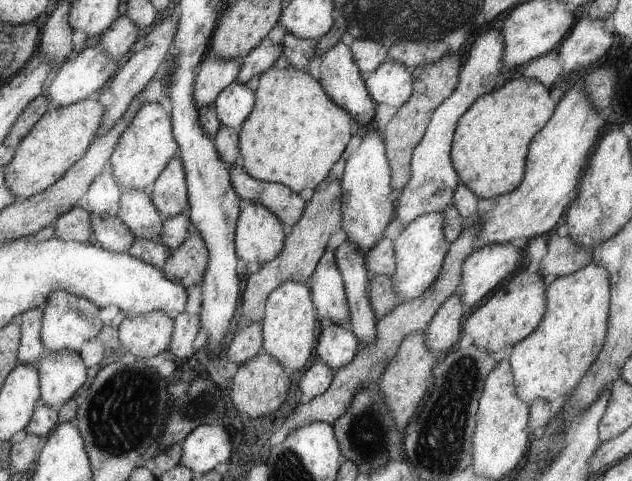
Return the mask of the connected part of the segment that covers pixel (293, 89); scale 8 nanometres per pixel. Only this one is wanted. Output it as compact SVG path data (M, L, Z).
M265 38L241 60L237 83L246 85L253 76L260 77L258 88L255 90L256 102L252 114L238 133L239 160L249 176L268 183L281 183L294 193L300 193L303 188L315 189L315 186L319 186L319 182L327 178L331 166L341 158L351 138L352 116L331 99L320 81L314 79L309 72L293 66L277 69L276 60L282 55L282 45Z

